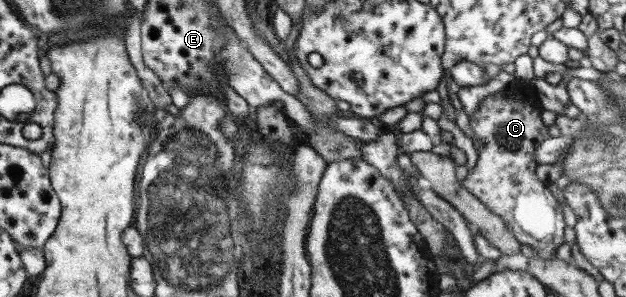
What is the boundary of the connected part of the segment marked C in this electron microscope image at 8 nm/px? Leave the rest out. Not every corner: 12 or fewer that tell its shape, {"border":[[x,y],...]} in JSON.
{"border":[[528,82],[486,96],[462,183],[534,256],[556,258],[563,205],[538,179],[550,136]]}

